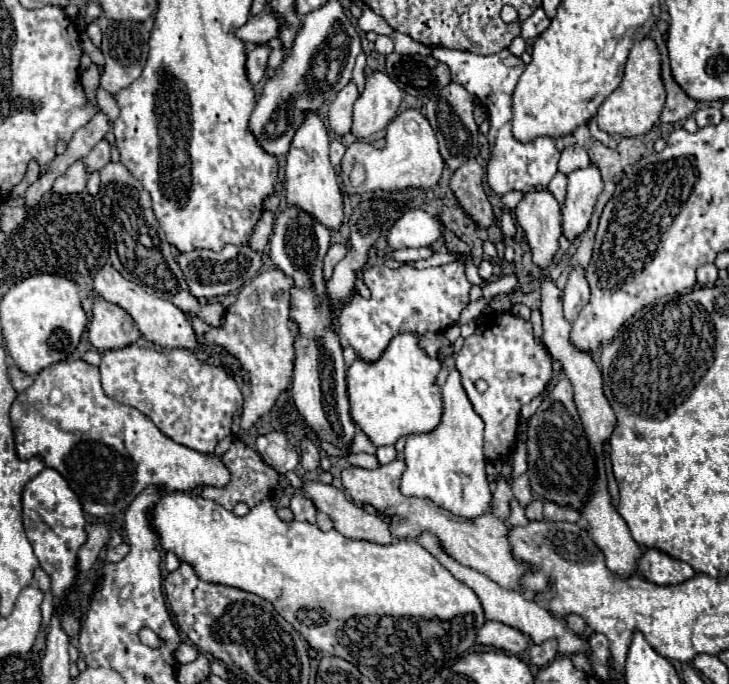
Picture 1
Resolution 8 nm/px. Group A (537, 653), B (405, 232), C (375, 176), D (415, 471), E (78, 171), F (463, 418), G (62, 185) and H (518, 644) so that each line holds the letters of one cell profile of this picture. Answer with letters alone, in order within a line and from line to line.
A
B
C
D F
E G
H

